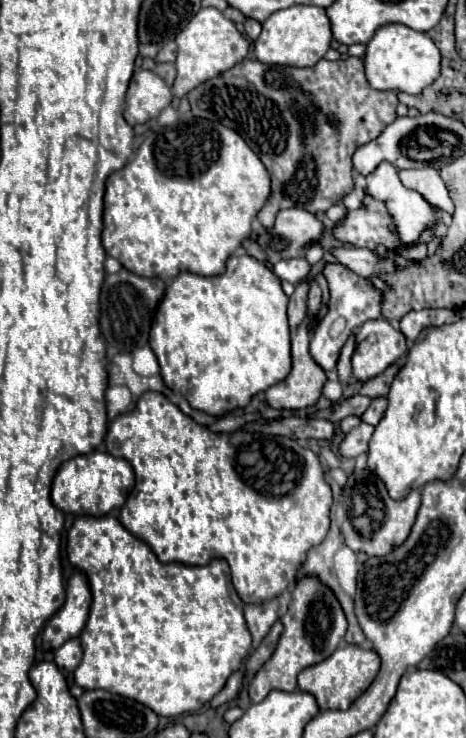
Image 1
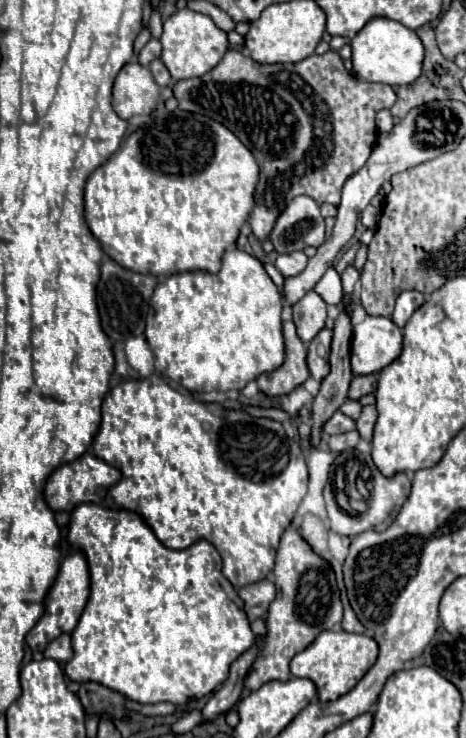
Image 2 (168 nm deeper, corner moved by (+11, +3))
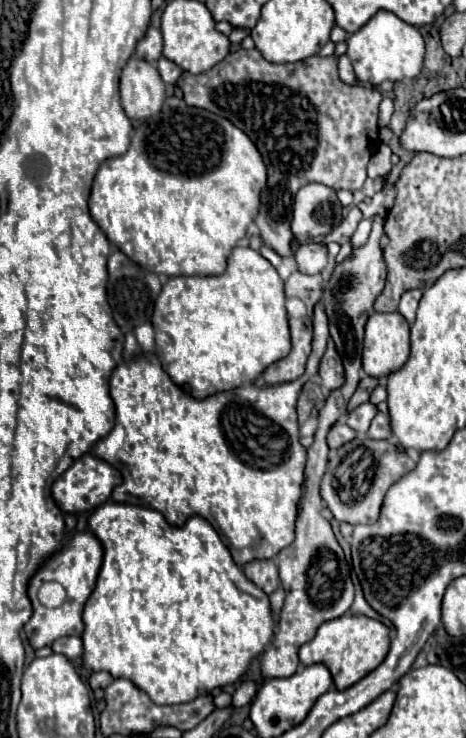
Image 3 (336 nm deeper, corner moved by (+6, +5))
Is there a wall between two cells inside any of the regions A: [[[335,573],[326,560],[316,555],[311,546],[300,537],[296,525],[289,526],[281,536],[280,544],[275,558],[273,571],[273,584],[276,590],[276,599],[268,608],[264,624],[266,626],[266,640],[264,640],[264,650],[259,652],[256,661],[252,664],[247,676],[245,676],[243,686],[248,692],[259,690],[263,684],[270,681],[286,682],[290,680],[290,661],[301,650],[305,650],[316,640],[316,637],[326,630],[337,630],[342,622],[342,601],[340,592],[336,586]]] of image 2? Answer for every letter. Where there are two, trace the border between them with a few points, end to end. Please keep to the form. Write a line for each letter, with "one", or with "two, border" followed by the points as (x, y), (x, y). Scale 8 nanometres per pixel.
A: one

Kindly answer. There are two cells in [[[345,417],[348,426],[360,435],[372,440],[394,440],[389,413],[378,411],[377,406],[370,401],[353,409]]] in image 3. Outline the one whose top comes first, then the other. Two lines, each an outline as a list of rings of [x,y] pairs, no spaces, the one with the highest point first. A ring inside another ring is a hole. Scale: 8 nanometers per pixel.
[[[372,402],[363,403],[358,408],[353,409],[353,412],[346,414],[346,423],[353,431],[365,436],[377,412],[377,406]]]
[[[378,411],[377,415],[373,417],[365,436],[372,440],[394,440],[394,435],[390,428],[389,413],[385,414]]]

